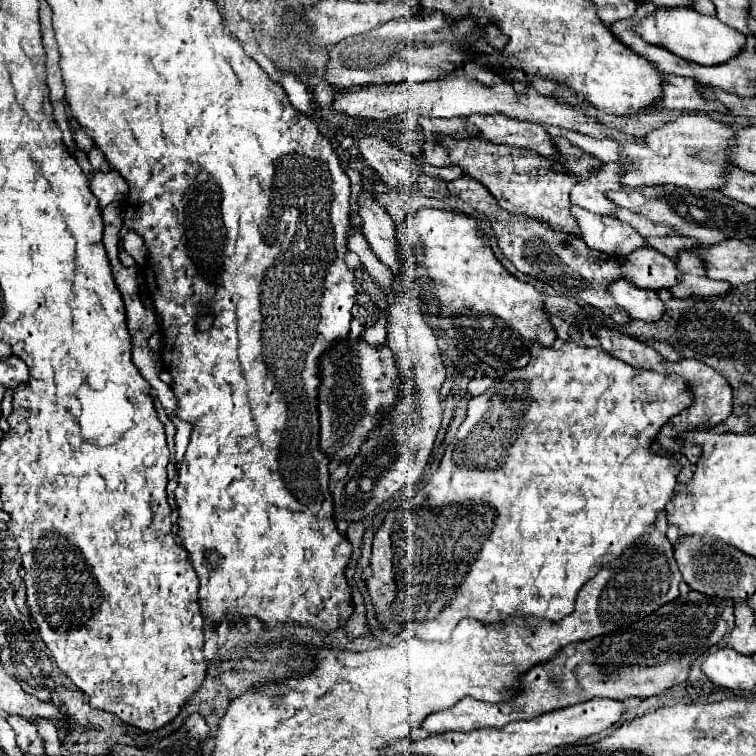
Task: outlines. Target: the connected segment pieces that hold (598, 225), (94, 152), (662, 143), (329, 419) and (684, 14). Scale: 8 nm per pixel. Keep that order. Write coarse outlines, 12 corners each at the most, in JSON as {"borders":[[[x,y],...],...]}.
{"borders":[[[570,208],[582,240],[598,252],[624,256],[644,238],[614,216]],[[98,148],[88,150],[88,160],[98,172],[110,172]],[[682,114],[618,140],[622,186],[722,184],[732,130]],[[388,346],[322,358],[320,448],[352,460],[398,400]],[[686,6],[634,24],[654,46],[700,66],[722,64],[742,32]]]}

